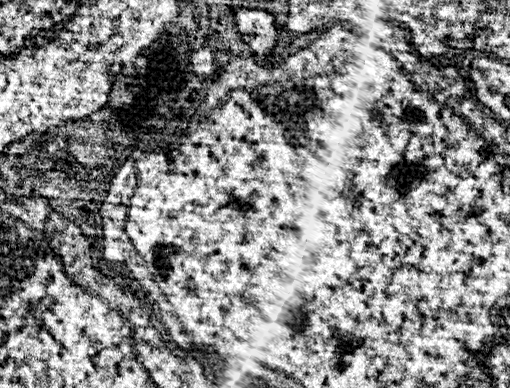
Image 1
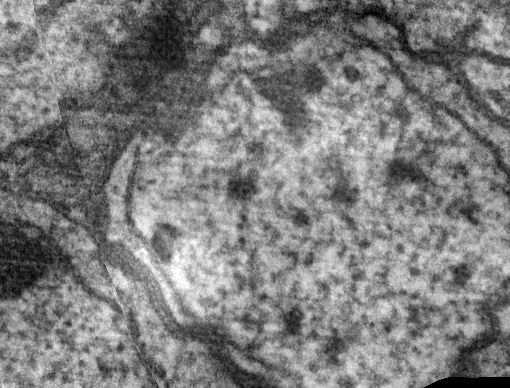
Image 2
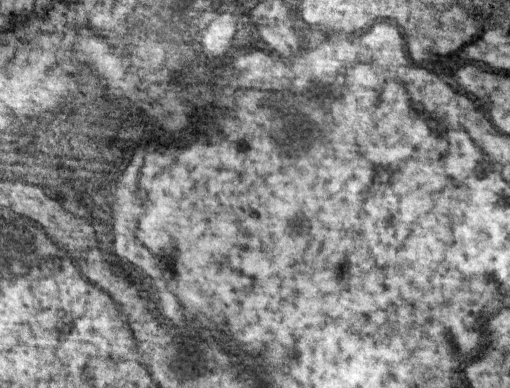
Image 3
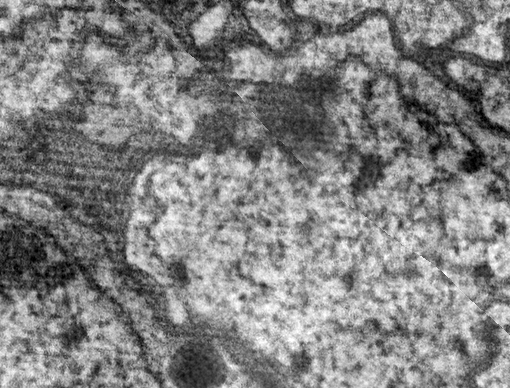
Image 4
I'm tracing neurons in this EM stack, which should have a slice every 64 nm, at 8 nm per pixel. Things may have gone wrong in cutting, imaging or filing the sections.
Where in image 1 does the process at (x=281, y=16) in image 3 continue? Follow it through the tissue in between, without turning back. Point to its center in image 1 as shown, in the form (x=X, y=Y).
(x=258, y=28)

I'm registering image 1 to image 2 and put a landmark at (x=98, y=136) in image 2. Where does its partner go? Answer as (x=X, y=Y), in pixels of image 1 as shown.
(x=97, y=154)

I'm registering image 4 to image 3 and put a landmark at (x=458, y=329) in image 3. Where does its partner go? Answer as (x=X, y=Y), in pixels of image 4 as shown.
(x=467, y=337)

